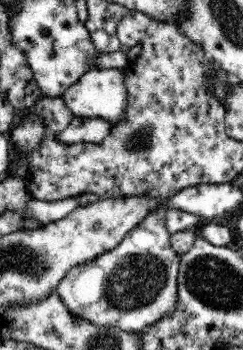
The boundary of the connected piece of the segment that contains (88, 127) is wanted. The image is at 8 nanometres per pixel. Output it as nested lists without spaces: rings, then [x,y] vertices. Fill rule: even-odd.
[[[75,116],[72,123],[59,133],[58,139],[66,143],[101,144],[112,128],[110,122],[104,119],[88,119]]]

